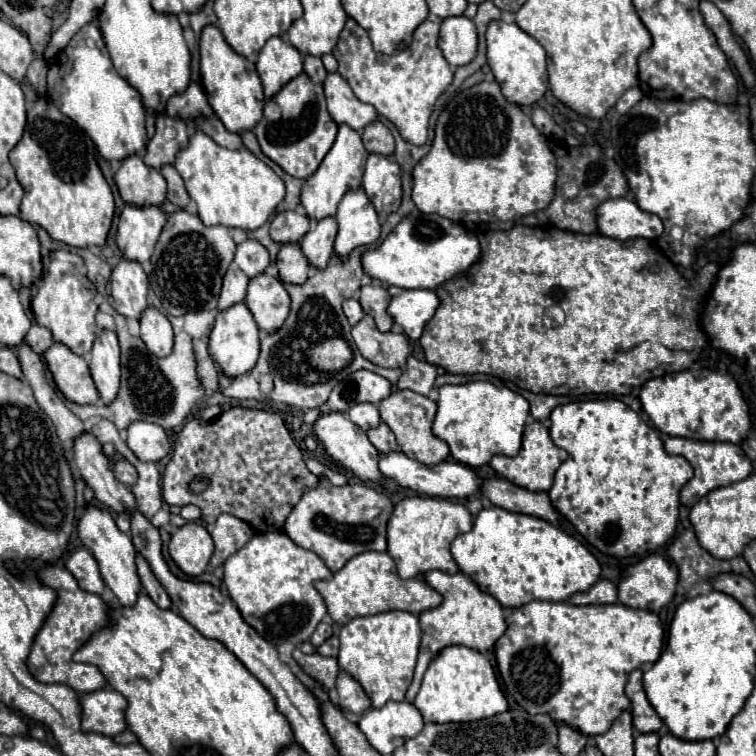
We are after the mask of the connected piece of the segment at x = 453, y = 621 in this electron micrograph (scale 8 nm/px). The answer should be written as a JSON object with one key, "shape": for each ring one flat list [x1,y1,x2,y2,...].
{"shape":[[428,571,426,573,426,583,430,587,434,587,442,597,442,605,436,609,428,609,420,613,420,627,422,627,422,643,420,643,420,655,418,655,418,665,416,665,416,673,412,679,412,685,406,693,406,701,414,701,422,675,426,673,432,657,450,645,464,645,470,649,476,649,480,653,490,651,496,641,506,633,506,619,504,619,504,609,502,605,492,597,486,595,484,591,480,591,476,587,476,583,464,575,464,573,444,573,444,571]]}

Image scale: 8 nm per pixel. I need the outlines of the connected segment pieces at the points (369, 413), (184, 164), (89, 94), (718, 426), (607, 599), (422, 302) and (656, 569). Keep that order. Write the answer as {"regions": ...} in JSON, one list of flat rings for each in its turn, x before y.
{"regions":[[[358,403,348,411,348,417,352,423,356,423,360,429,370,431,380,425,380,411,372,403]],[[196,131,186,149,178,153,174,167,184,179,186,191,198,205,198,217,204,225,238,227,254,231,262,227,284,199,282,179,248,149,230,151,216,145,206,133]],[[84,25,62,49,48,71,48,97,94,141,100,157,122,161,146,151,146,127,142,97,112,67,102,33,94,25]],[[709,369,680,371,658,379,650,379,640,391,640,401,654,423,664,435,690,437,700,441,742,443,752,429,750,409,744,401,736,379,730,374,720,374]],[[600,579,598,583,594,583,588,591,580,591,574,593,568,599,572,605,590,605,590,603,616,603,616,585]],[[406,291,392,299,388,313,404,327,404,333,416,341,422,337,426,323,434,317,438,307,440,299,434,291]],[[652,553,624,571,618,581,618,601,634,609,658,611,672,601,676,583,674,563,660,553]]]}

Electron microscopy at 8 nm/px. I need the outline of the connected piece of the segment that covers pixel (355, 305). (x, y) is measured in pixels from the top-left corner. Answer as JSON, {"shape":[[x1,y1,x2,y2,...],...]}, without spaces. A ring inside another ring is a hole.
{"shape":[[346,299,346,303,342,307,344,307,344,313,346,313,350,325,356,325,366,315,364,309,362,309,362,305,358,303,358,299]]}

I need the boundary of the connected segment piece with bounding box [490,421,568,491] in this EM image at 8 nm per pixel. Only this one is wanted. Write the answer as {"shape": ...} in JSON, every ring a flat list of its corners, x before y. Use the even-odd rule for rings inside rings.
{"shape":[[530,421,524,427,524,435,522,435,522,447,518,451,516,457,502,457,502,455,494,455,490,465,492,469,502,475,504,479,512,481,518,487,526,487,528,491,548,491,552,487,554,481,554,473,560,467,560,463,568,457,568,453,560,447,556,447,550,439,548,429,538,423,538,421]]}

